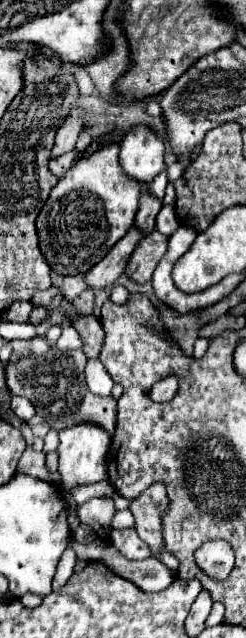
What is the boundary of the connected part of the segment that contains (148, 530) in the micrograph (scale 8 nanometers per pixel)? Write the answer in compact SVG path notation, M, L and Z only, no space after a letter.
M152 484L142 496L130 502L130 512L136 518L134 528L138 530L138 536L146 540L154 558L160 558L160 552L162 552L162 544L164 544L162 516L168 510L168 504L170 500L162 484Z

